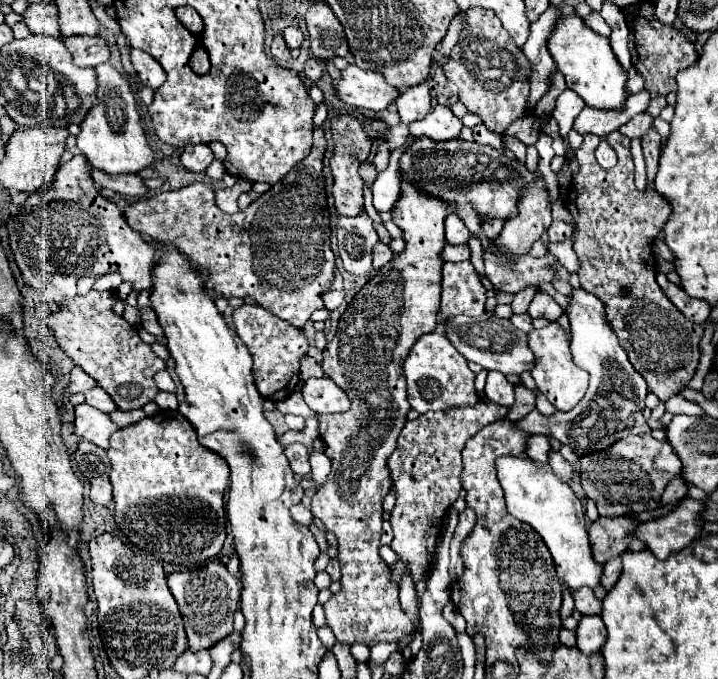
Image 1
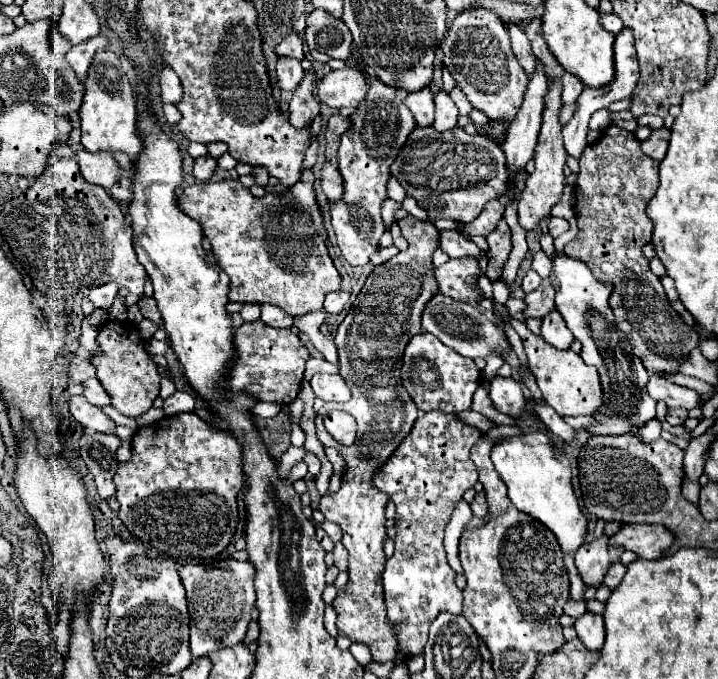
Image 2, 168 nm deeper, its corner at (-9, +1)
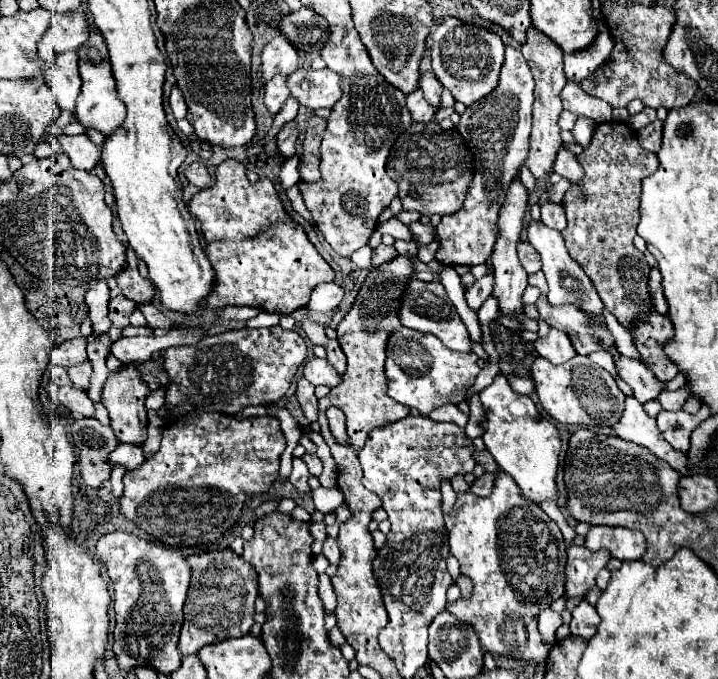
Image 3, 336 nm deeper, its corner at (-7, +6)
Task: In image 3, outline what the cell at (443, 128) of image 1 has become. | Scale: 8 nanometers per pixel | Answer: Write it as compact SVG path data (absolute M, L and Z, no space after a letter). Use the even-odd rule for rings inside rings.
M421 73L419 87L423 89L427 103L433 105L435 109L441 109L441 91L443 91L443 85L439 85L439 79L433 73Z

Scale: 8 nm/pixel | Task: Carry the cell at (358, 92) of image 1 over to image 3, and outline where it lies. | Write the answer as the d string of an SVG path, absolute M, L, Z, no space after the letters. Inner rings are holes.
M299 69L287 77L287 87L301 105L321 109L333 107L339 101L339 97L343 95L341 81L343 77L339 77L331 69Z

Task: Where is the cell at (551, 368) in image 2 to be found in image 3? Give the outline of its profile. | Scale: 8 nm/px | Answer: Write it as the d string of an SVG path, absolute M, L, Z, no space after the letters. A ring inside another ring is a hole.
M533 355L531 377L535 381L535 393L543 409L559 423L583 423L583 425L607 425L619 421L623 413L625 395L617 387L615 379L601 369L597 363L589 361L589 357L575 355L571 361L563 365L551 365L545 357Z

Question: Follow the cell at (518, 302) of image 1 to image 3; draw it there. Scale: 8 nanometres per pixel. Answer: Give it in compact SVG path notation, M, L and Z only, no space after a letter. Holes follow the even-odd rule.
M521 241L521 243L517 245L517 253L519 253L519 261L521 261L523 269L525 269L529 275L533 275L533 273L537 273L537 271L541 269L539 255L537 255L537 251L535 251L527 241Z

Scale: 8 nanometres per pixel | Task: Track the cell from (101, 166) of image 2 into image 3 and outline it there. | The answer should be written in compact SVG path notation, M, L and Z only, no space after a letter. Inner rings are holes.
M85 133L77 137L69 135L57 135L63 153L71 159L71 165L75 169L93 171L93 167L101 161L101 147L97 147Z

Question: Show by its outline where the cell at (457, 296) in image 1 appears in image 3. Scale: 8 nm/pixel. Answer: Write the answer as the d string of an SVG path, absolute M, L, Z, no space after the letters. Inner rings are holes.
M507 47L505 49L505 63L501 67L501 77L499 77L499 87L483 97L483 101L477 101L475 105L469 105L465 113L461 113L461 121L457 125L457 131L463 135L467 141L469 149L473 151L473 165L475 165L475 179L467 191L467 199L463 203L463 209L459 209L453 215L445 215L441 223L437 225L439 233L439 251L437 251L437 261L443 265L479 265L489 259L493 252L493 247L497 239L497 220L501 203L505 199L505 193L509 189L511 179L519 173L523 167L523 161L529 151L529 133L531 133L531 107L533 107L533 77L531 69L521 55L517 47Z

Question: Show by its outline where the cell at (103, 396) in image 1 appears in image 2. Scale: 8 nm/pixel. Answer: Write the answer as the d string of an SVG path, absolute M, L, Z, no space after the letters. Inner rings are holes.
M89 378L89 380L83 382L83 396L93 406L109 404L109 394L105 394L105 390L103 390L103 386L101 386L101 382L97 378Z

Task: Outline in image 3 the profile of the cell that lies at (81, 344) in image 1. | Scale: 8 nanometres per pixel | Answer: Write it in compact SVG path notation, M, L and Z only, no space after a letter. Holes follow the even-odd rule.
M123 363L117 371L109 373L107 383L103 387L103 405L109 411L111 427L121 443L135 443L143 445L147 439L147 409L145 409L145 397L151 393L147 383L141 377L141 371L135 363Z

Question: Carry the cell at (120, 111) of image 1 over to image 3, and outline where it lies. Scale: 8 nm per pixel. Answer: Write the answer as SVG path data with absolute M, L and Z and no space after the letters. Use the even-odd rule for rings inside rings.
M91 23L89 39L85 41L85 45L79 47L79 73L83 79L81 95L77 97L77 103L75 103L75 113L77 113L79 123L85 129L97 129L103 135L115 133L115 129L119 129L119 125L123 125L127 111L125 111L125 105L119 101L119 95L117 95L117 85L113 81L115 77L111 73L107 45L103 41L103 35L95 29L93 23Z

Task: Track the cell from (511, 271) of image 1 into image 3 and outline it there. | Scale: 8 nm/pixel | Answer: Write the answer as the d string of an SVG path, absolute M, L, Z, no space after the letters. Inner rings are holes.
M421 221L411 223L409 229L413 231L415 241L419 241L419 245L427 245L427 243L433 243L433 241L439 239L439 237L437 237L437 229L435 229L435 227L427 227L427 225L423 225Z

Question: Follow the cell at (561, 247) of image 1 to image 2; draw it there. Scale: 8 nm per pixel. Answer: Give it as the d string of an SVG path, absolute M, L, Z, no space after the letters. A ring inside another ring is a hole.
M433 126L415 128L391 164L391 174L429 212L429 220L451 218L471 222L477 216L475 212L489 198L499 198L507 186L505 156L499 144L481 134L471 136L459 126L447 132L437 132Z

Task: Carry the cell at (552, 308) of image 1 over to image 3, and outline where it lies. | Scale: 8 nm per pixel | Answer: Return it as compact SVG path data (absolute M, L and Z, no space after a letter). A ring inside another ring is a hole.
M539 319L537 323L539 323L539 331L537 331L539 337L533 343L535 353L549 359L555 365L569 361L575 355L575 349L571 349L571 339L563 331L547 325L543 319Z

